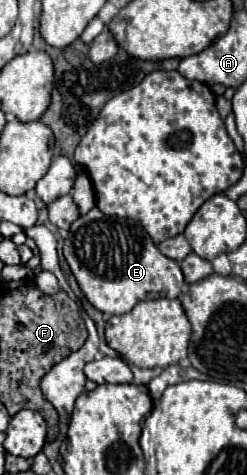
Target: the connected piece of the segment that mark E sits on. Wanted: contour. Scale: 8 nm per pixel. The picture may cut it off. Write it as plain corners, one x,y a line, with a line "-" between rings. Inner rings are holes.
98,208
80,216
64,240
64,258
88,302
104,314
126,314
140,298
178,298
182,270
176,260
160,254
148,232
130,218
106,216

